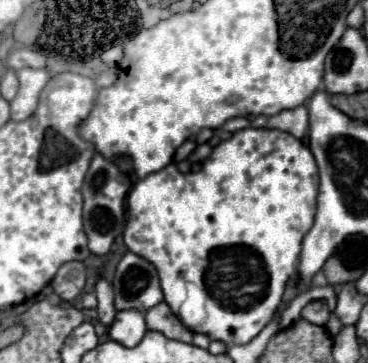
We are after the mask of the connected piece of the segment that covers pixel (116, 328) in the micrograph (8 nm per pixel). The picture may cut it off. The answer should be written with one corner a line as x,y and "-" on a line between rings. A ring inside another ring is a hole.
121,310
115,314
115,320
107,328
109,338
123,346
137,346
147,332
145,318
135,310

